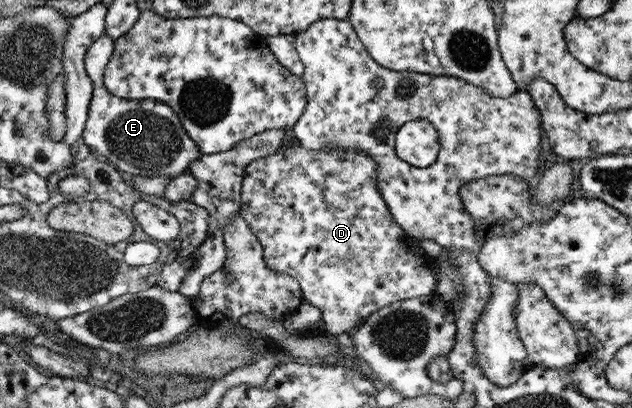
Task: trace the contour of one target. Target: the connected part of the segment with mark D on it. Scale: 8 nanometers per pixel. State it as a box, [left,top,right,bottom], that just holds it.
[237,136,436,337]

